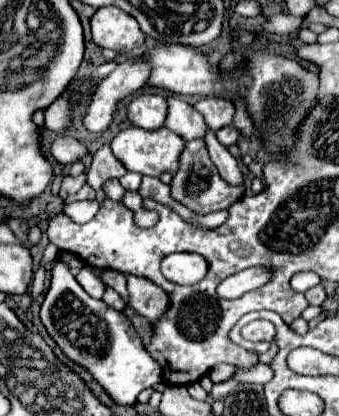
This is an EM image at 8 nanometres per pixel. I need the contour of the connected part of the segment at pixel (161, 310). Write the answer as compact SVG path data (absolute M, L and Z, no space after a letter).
M127 275L127 291L131 297L129 305L151 323L157 323L169 309L169 295L149 279Z

